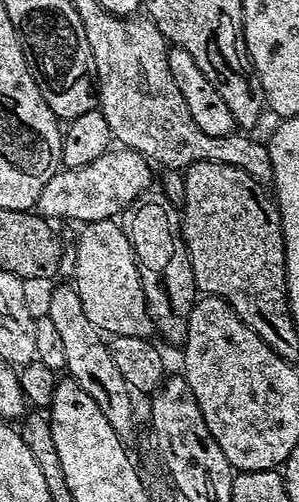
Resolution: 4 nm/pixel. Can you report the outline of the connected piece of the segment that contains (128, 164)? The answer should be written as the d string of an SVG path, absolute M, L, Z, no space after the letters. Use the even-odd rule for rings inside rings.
M114 148L104 153L90 164L70 169L68 167L59 169L52 174L50 180L46 182L46 187L42 188L42 195L39 197L36 208L37 211L49 220L78 220L80 224L89 222L101 222L104 218L117 217L124 210L133 205L152 180L152 166L148 159L142 157L134 150L127 148Z

